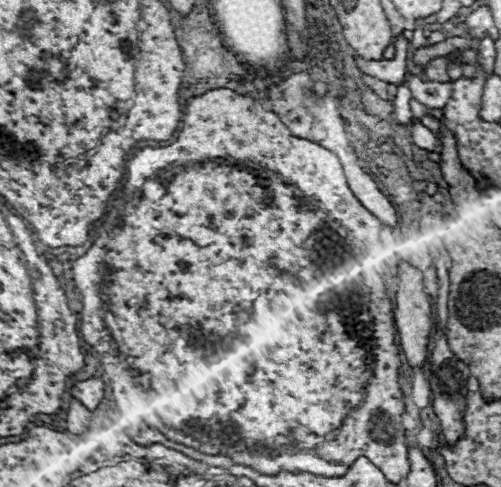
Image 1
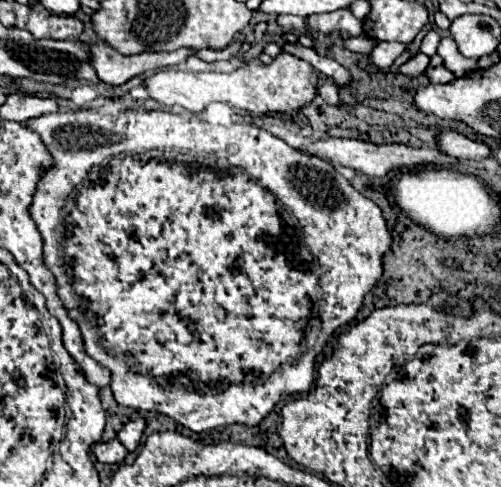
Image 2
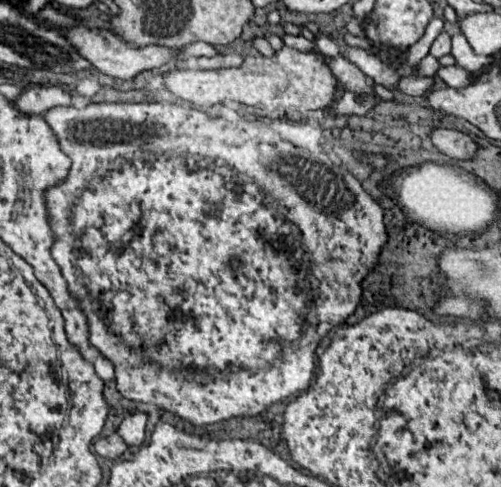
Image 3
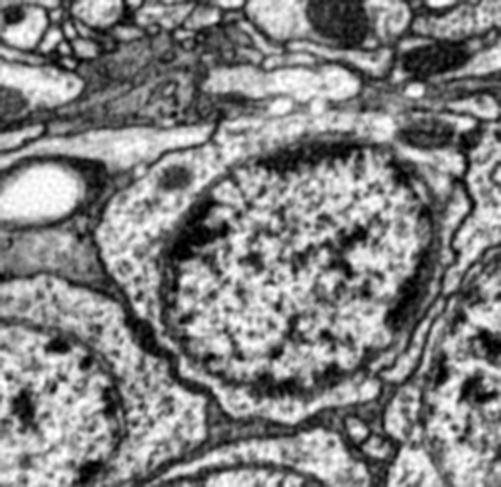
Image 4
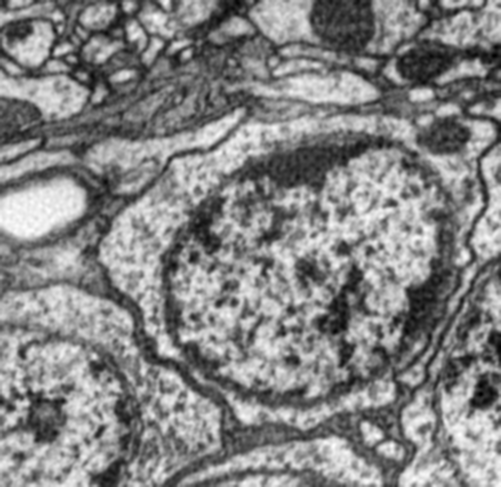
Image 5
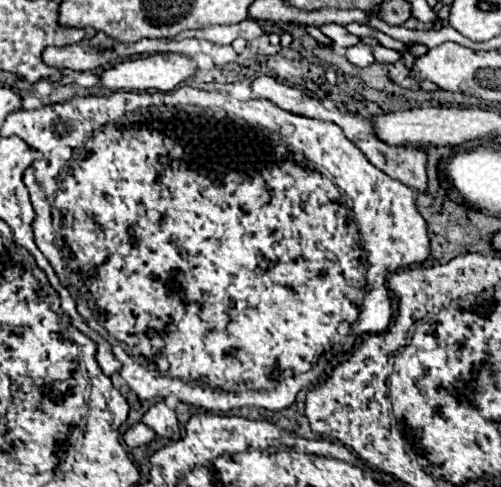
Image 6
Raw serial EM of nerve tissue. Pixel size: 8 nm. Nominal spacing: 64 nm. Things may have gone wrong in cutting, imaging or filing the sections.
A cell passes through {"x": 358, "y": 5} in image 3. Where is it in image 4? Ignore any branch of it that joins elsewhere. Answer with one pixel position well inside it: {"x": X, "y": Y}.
{"x": 133, "y": 0}

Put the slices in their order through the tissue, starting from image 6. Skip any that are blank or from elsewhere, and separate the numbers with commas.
6, 1, 5, 4, 2, 3

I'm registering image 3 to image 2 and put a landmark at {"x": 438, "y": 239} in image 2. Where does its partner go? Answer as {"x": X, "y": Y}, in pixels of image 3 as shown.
{"x": 442, "y": 238}

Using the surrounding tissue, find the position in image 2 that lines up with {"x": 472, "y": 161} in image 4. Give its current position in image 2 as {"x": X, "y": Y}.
{"x": 21, "y": 163}

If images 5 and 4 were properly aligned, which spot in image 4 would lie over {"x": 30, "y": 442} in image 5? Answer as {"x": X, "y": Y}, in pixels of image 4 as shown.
{"x": 16, "y": 430}

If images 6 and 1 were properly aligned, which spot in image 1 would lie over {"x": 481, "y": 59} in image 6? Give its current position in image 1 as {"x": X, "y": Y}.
{"x": 368, "y": 0}

